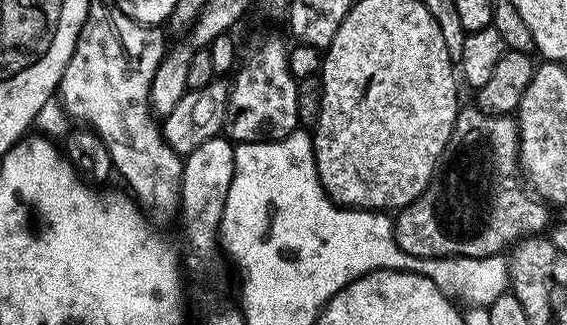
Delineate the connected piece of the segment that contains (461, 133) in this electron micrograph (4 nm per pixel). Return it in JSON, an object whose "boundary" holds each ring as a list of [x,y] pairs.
{"boundary":[[[465,105],[456,115],[456,126],[432,183],[395,215],[398,248],[415,258],[494,258],[503,255],[522,238],[543,235],[549,229],[549,207],[525,189],[521,174],[520,127],[515,117],[487,114],[475,105]]]}

